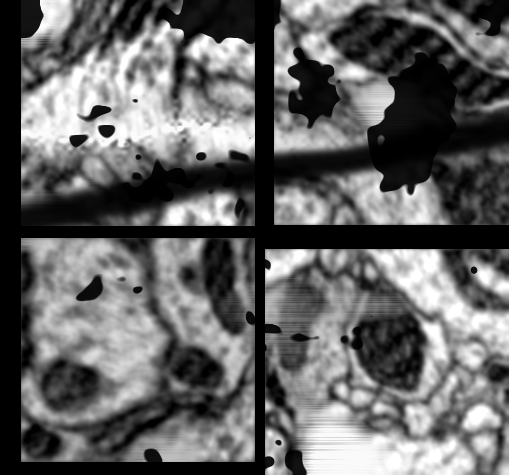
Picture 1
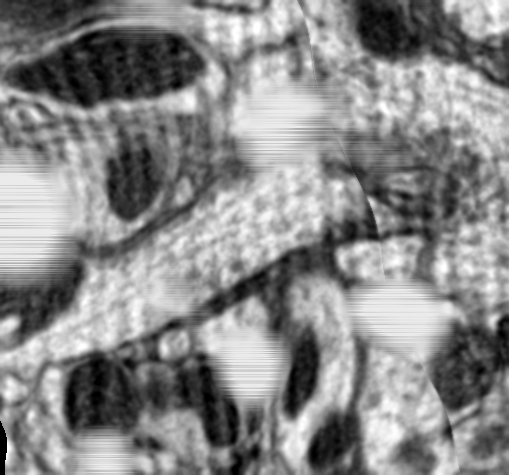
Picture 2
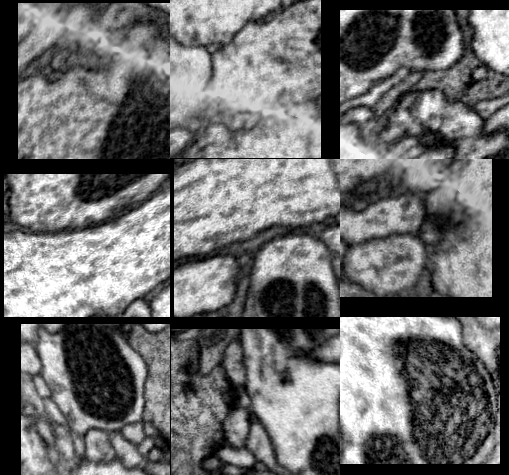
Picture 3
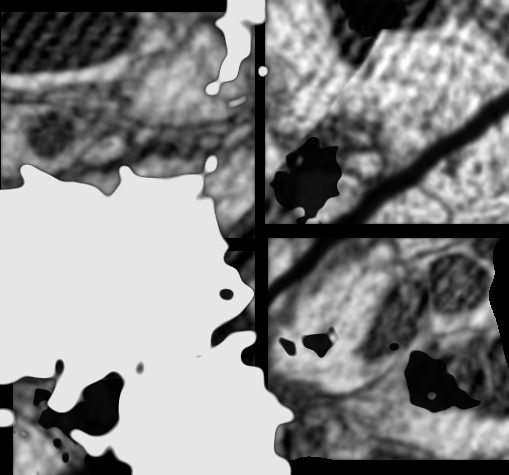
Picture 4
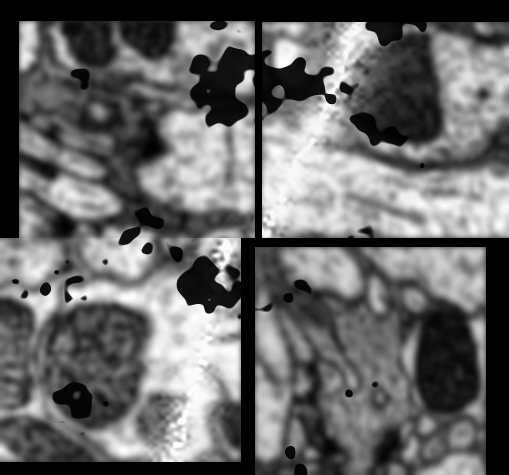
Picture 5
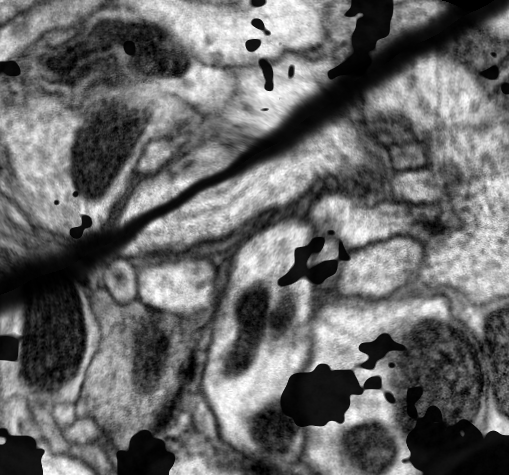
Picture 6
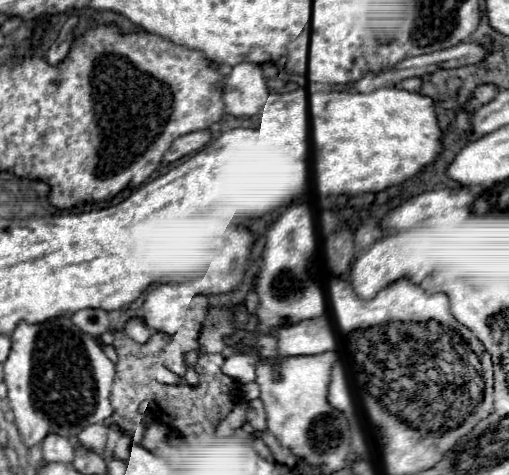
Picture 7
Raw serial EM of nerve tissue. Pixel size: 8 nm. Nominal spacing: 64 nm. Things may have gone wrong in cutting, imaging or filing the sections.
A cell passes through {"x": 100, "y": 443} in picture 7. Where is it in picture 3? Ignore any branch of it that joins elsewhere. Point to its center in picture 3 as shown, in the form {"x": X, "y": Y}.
{"x": 135, "y": 433}

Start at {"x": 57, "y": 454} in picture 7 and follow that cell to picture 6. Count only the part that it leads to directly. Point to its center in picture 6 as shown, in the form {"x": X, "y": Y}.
{"x": 16, "y": 418}

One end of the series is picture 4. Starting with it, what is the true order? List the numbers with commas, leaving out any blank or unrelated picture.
4, 2, 1, 6, 3, 5, 7

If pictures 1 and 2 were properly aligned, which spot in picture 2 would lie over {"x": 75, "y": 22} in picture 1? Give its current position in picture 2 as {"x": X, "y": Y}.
{"x": 452, "y": 25}

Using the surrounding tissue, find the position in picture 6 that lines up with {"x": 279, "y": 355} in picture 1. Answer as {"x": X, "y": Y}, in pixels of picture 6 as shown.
{"x": 162, "y": 380}

